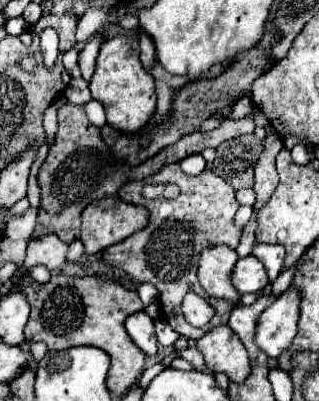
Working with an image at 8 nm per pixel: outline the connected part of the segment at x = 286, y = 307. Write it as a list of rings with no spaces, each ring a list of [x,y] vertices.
[[[297,290],[283,292],[257,320],[255,344],[271,358],[277,358],[295,338],[301,296]]]

